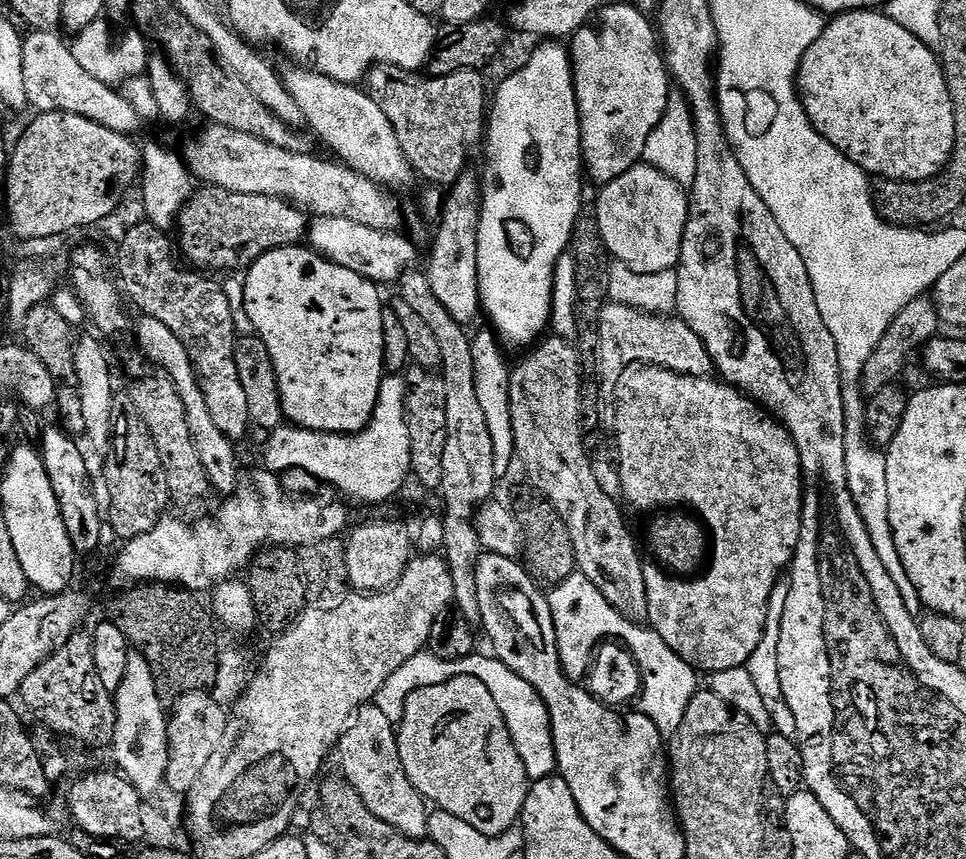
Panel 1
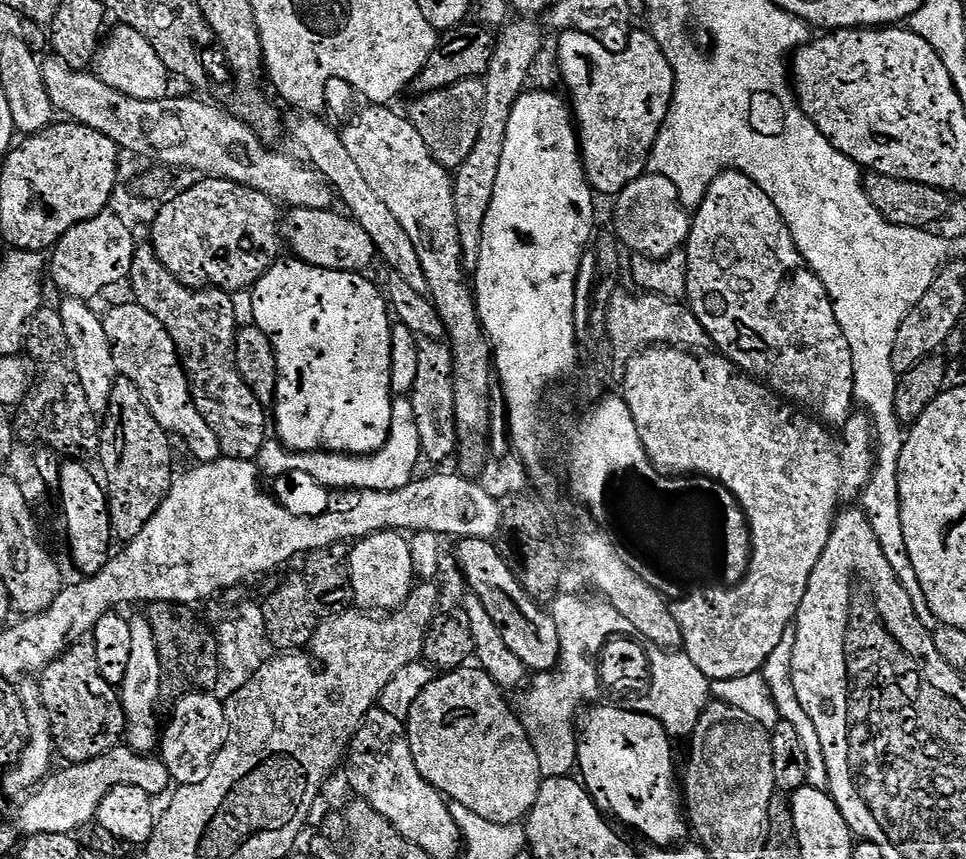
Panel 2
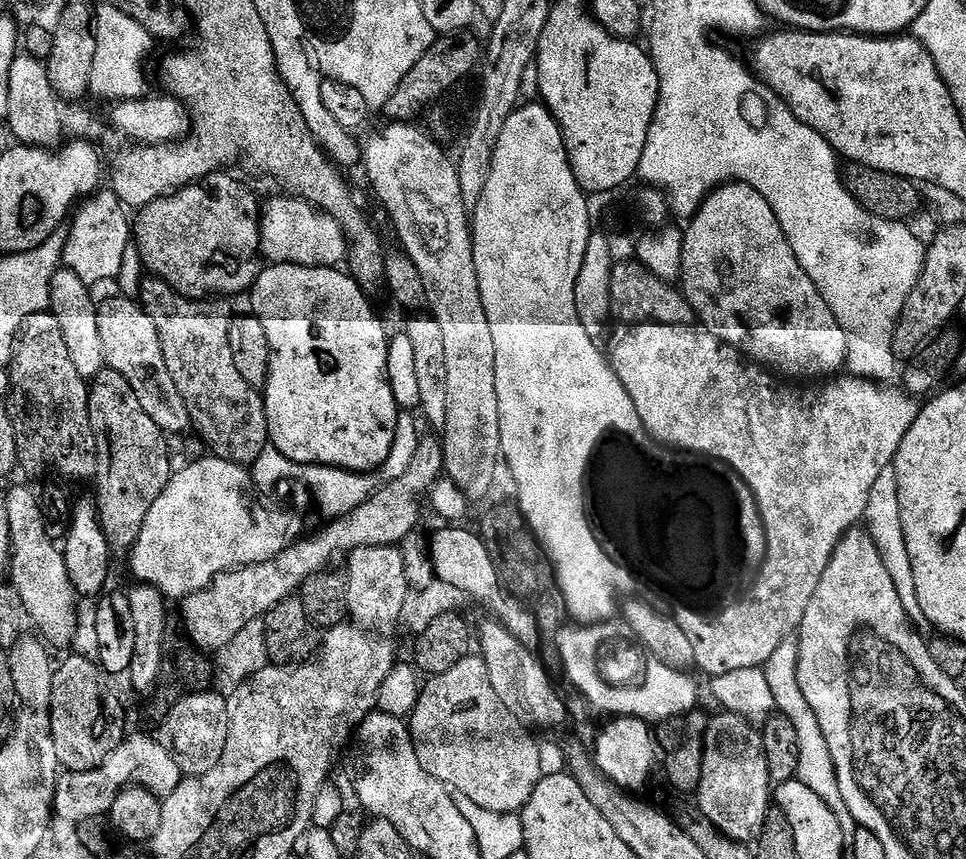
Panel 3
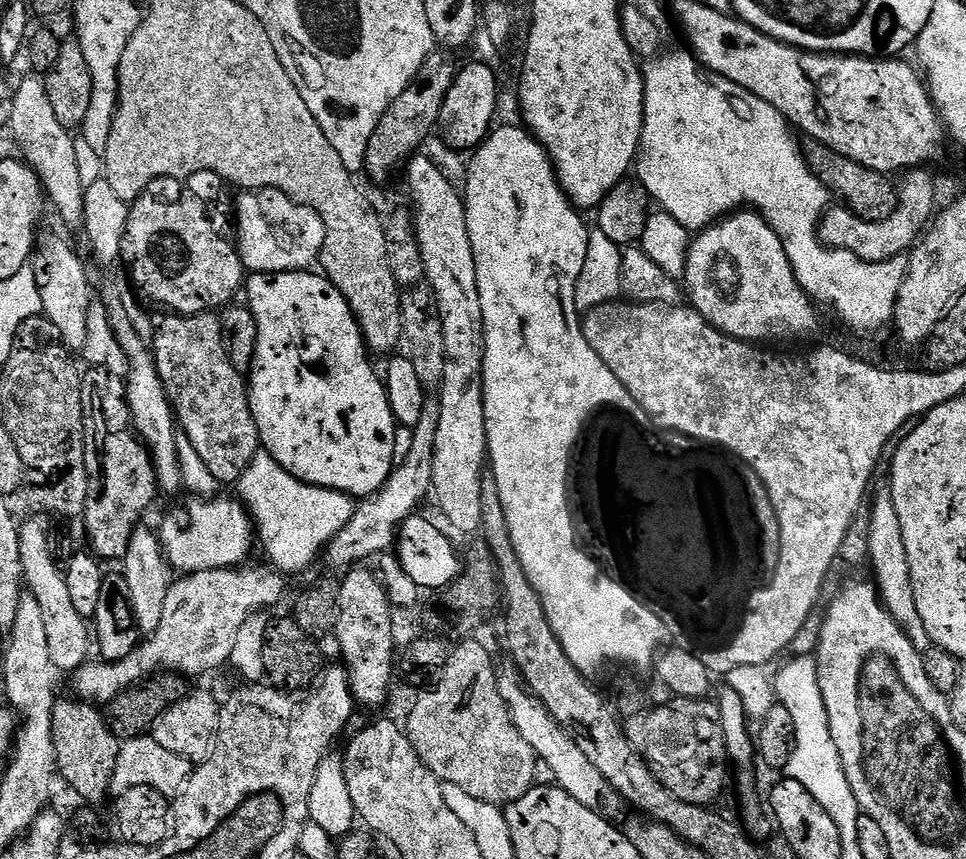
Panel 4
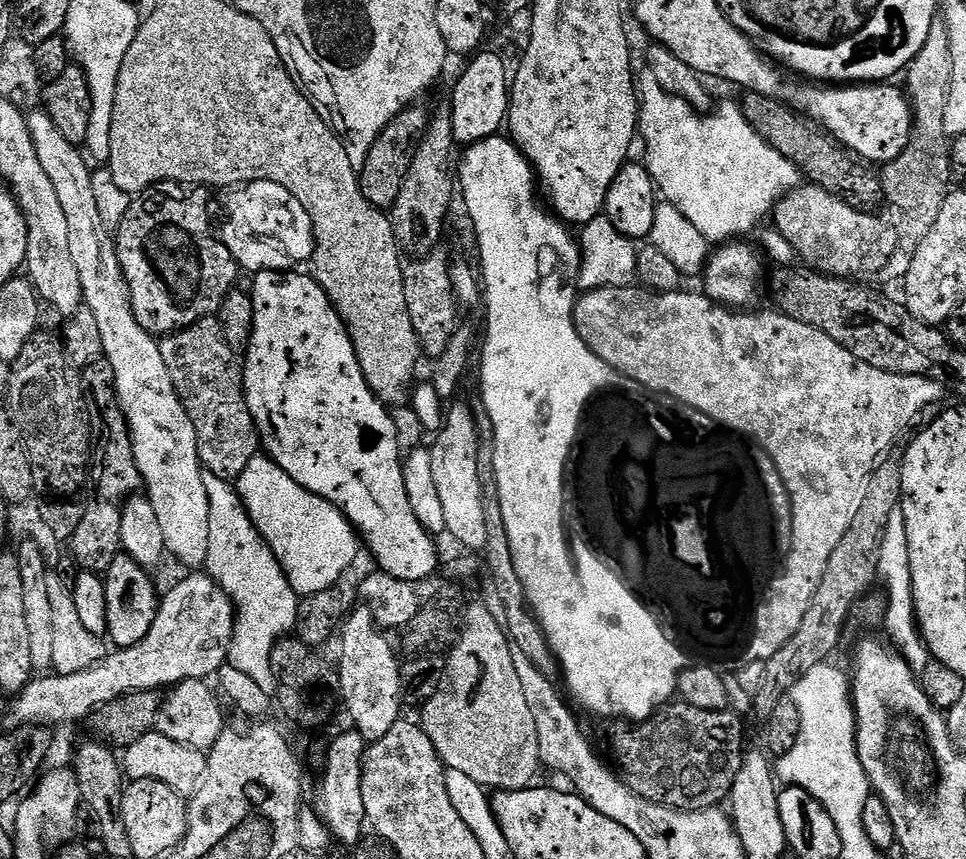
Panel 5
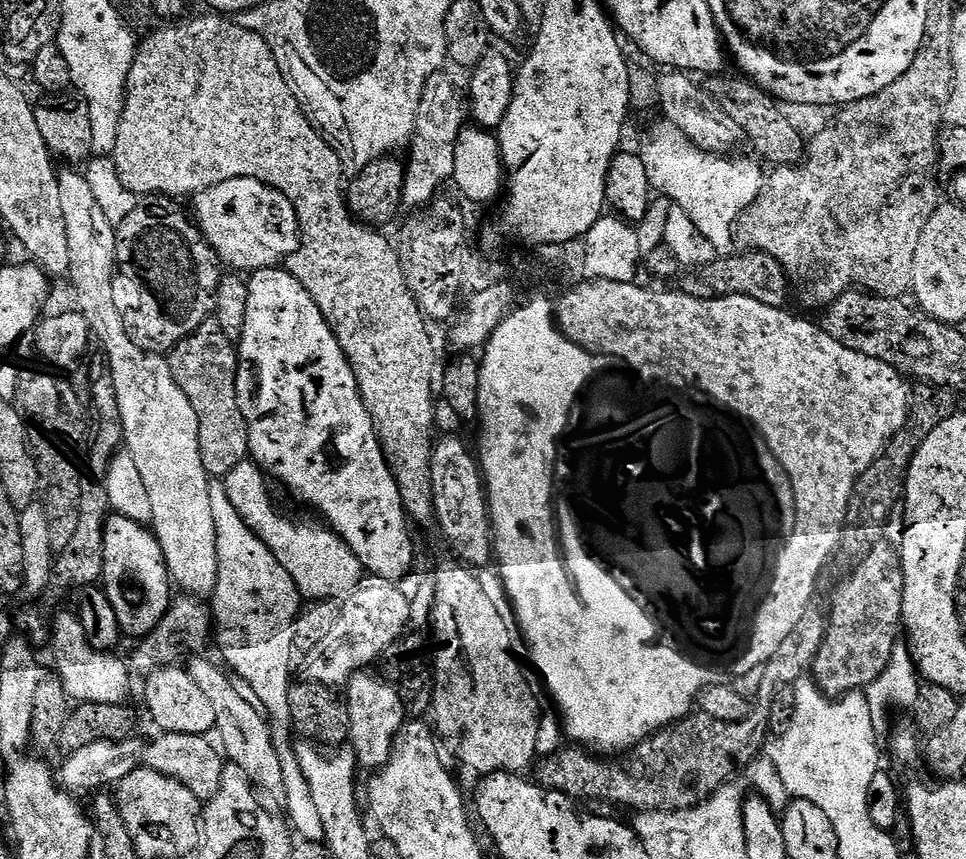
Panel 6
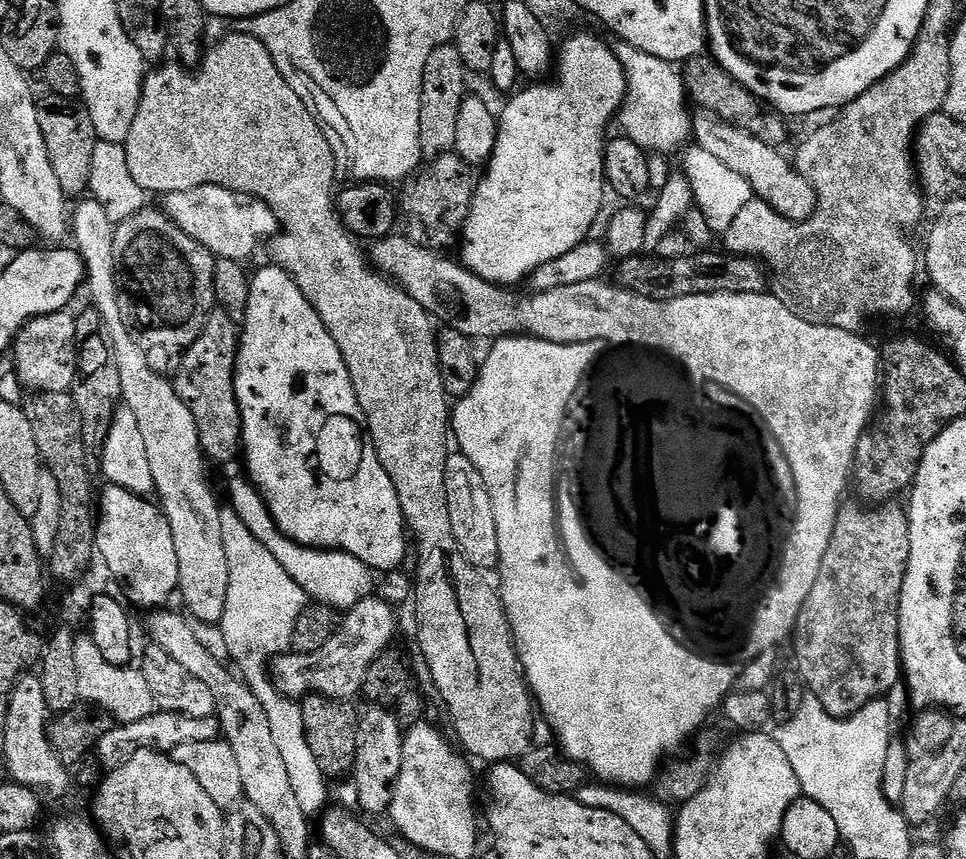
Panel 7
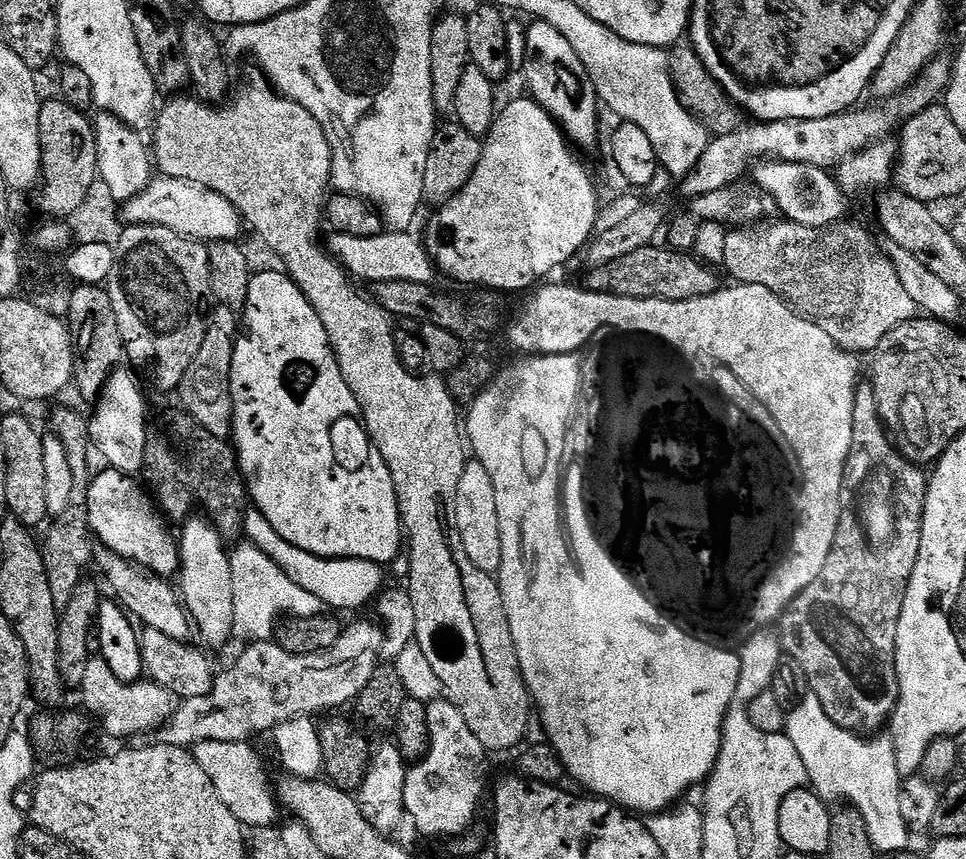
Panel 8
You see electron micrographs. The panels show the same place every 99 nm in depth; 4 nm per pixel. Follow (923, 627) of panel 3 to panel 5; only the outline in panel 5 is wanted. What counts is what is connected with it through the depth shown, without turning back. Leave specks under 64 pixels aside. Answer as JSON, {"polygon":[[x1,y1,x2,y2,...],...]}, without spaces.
{"polygon":[[893,514,890,518,880,543,878,580,881,585,884,583,885,593,883,592,883,595,886,597,886,603,882,628,888,631,889,637,887,636,887,639,897,654,908,663,912,672,922,673,930,662,930,653,924,637,920,635,920,626,916,623,914,590,912,589,912,579,910,578,910,550,906,542,906,524,903,516,899,514]]}

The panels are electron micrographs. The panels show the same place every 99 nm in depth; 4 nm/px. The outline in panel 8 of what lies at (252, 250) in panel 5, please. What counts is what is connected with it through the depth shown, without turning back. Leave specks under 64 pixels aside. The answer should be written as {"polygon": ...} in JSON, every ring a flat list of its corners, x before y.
{"polygon":[[160,176,153,178,134,198,123,201,122,216,129,225,153,224,174,230,174,234,187,236,190,240,211,242,214,240,239,241,242,217,240,211,222,194,194,182]]}

